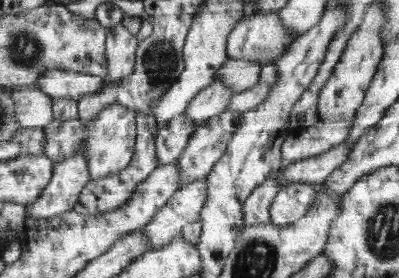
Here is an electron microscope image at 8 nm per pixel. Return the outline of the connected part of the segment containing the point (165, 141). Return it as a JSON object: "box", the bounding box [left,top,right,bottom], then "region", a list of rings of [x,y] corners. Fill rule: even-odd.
{"box":[157,113,198,164],"region":[[[186,113],[178,118],[172,118],[168,124],[160,128],[157,137],[157,150],[159,164],[176,163],[188,147],[192,135],[198,130],[194,122]]]}

